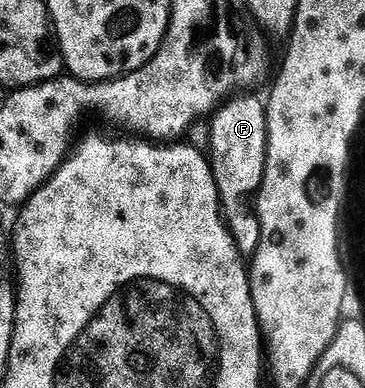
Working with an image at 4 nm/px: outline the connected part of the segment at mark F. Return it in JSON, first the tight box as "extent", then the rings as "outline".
{"extent":[207,92,268,256],"outline":[[[240,92],[229,97],[227,101],[216,107],[208,122],[207,153],[210,155],[212,175],[220,193],[220,208],[224,221],[228,223],[228,231],[234,236],[234,244],[241,256],[255,254],[260,239],[260,221],[256,215],[255,200],[260,193],[260,185],[266,172],[266,152],[268,151],[268,111],[265,103],[260,102],[252,92]]]}

